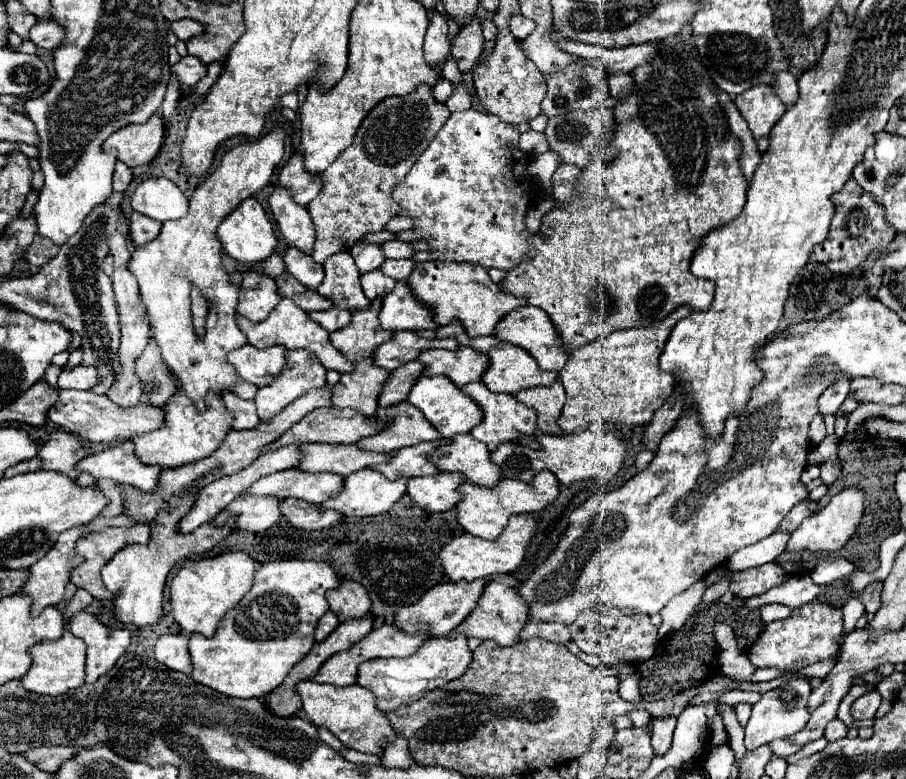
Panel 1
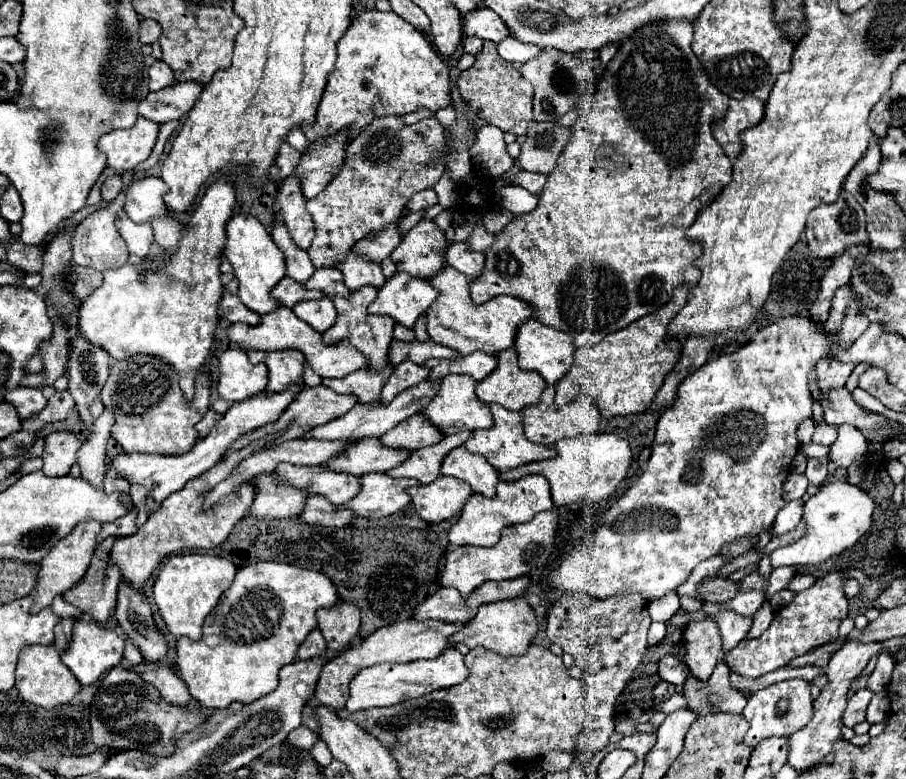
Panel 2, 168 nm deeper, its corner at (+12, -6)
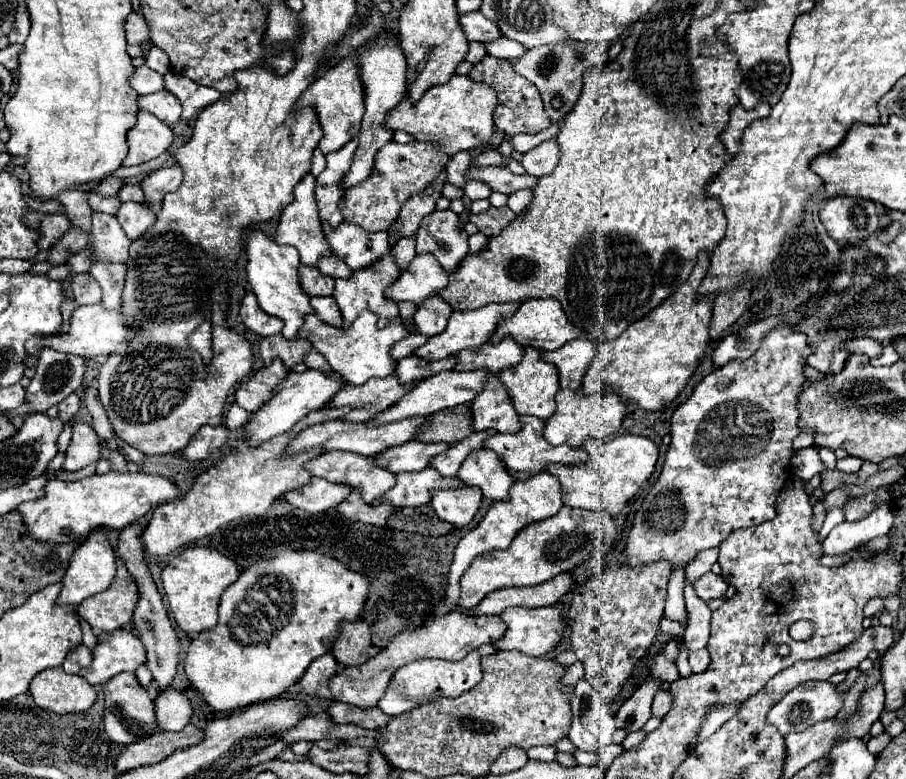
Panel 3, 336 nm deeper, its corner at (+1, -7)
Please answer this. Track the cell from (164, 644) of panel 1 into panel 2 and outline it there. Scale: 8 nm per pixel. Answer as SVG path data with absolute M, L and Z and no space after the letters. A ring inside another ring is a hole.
M156 667L156 669L148 671L146 675L142 675L142 679L146 683L154 685L158 689L158 693L160 693L160 699L164 703L168 703L168 705L188 707L188 703L192 701L184 681L178 677L176 671L168 669L168 667Z

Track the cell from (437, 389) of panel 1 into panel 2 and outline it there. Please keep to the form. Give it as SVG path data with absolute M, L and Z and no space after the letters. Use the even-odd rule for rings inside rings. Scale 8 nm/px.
M448 375L440 379L440 391L438 395L422 409L422 413L444 431L444 435L452 435L464 429L476 431L476 429L490 429L494 425L492 413L486 403L482 403L474 393L476 381L470 375Z

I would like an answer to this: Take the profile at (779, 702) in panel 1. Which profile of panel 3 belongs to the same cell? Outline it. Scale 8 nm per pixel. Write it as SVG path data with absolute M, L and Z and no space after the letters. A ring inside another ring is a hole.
M823 680L817 682L803 682L795 686L789 694L785 694L767 714L767 722L779 730L779 734L789 734L789 732L801 732L807 730L809 726L817 724L819 720L829 720L831 716L837 714L837 710L843 704L843 696L837 694L835 686Z

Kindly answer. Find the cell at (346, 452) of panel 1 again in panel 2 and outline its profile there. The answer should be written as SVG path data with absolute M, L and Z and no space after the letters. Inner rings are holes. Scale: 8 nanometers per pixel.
M368 437L352 443L344 453L326 463L328 469L344 471L350 475L390 471L408 459L410 451L382 445L378 437Z

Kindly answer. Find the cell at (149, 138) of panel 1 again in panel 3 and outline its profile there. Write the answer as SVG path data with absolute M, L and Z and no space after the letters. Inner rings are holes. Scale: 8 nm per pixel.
M139 110L137 124L127 132L127 142L129 154L123 160L123 166L135 166L161 156L171 146L173 132L153 114Z

